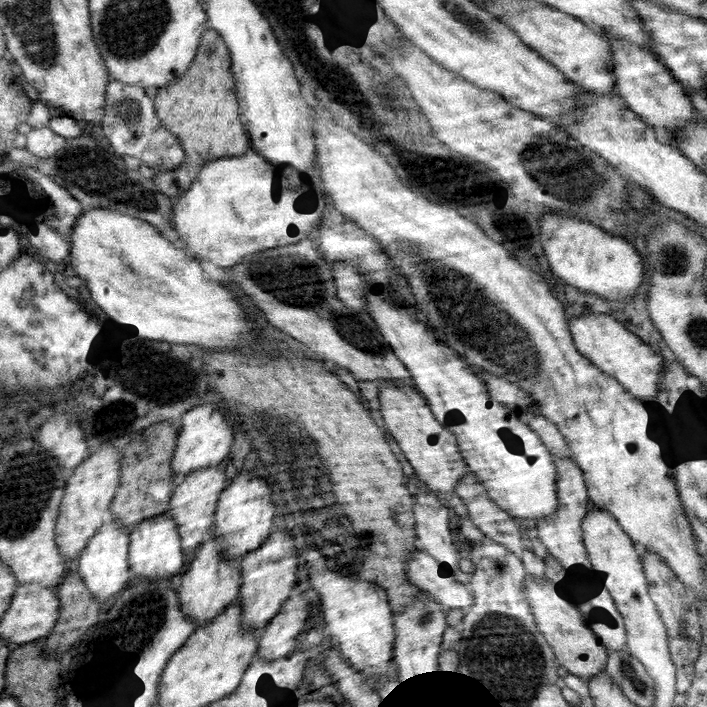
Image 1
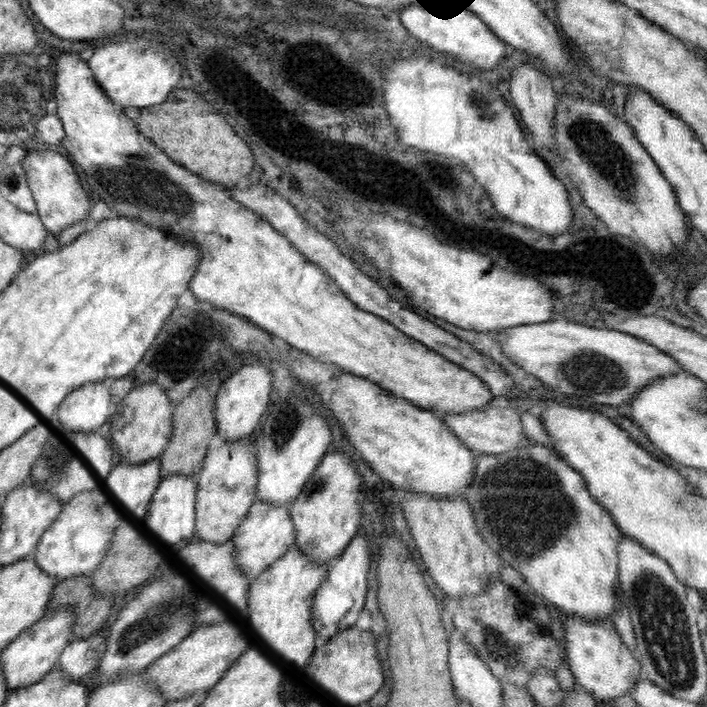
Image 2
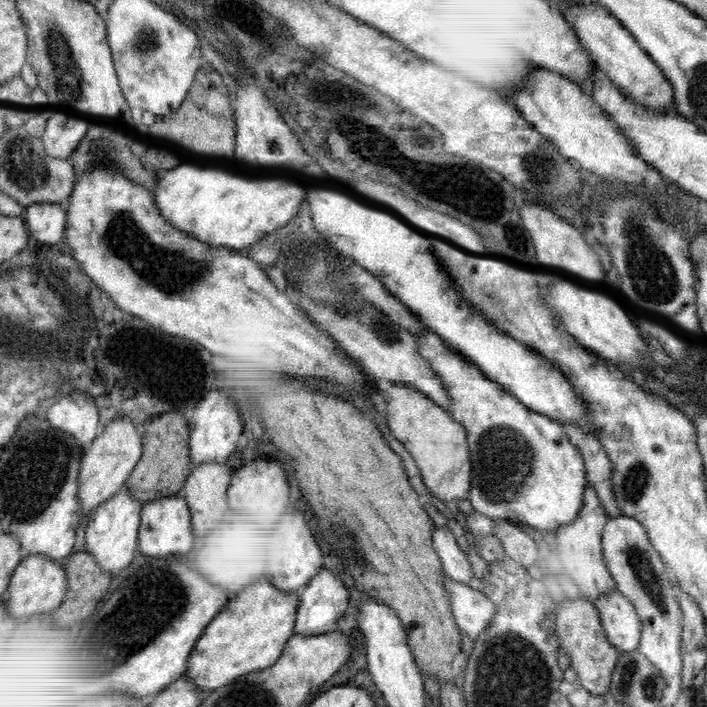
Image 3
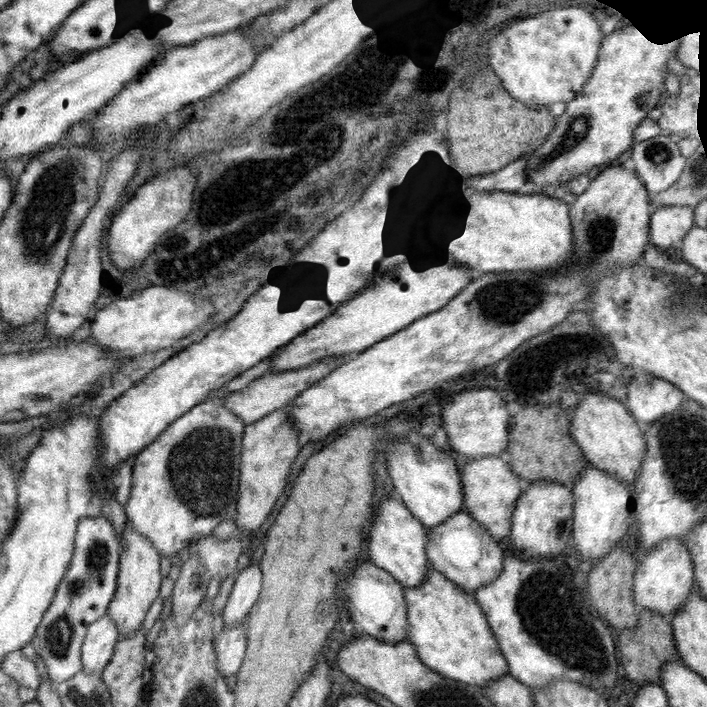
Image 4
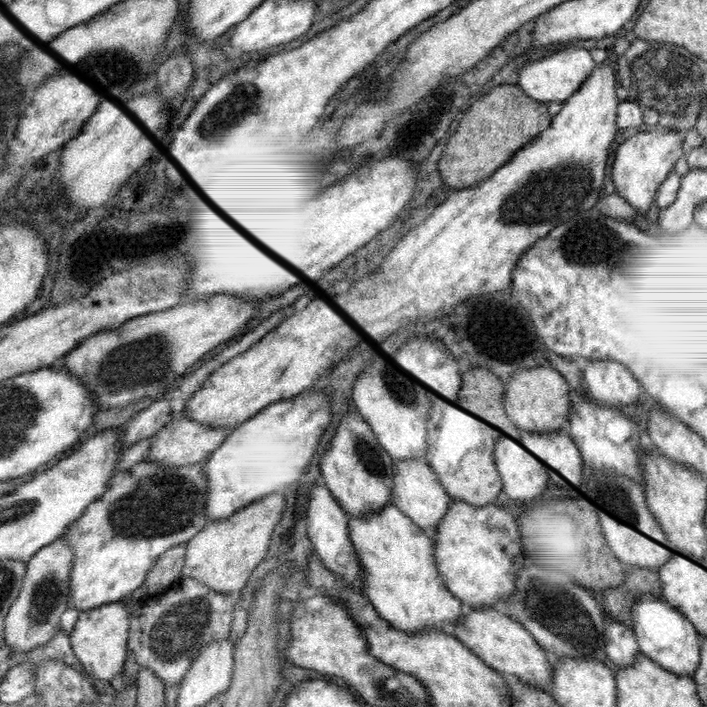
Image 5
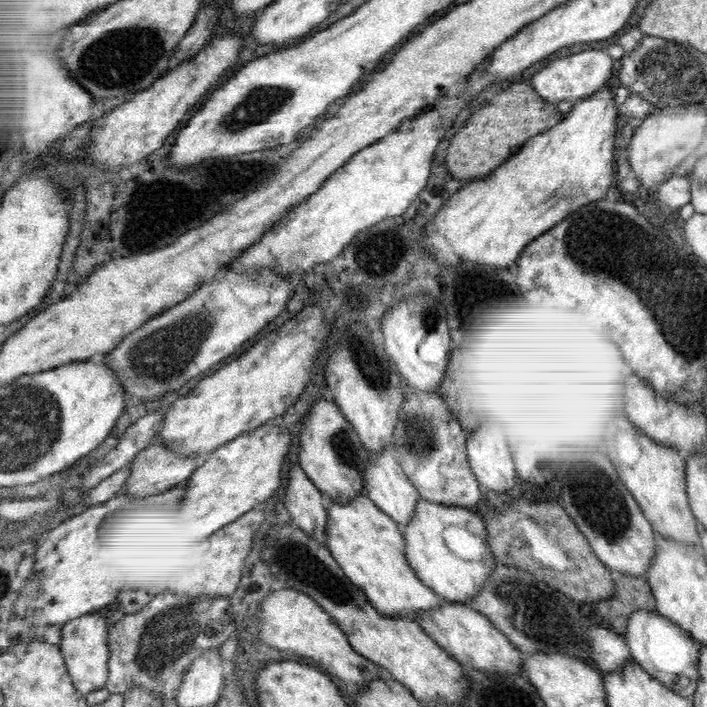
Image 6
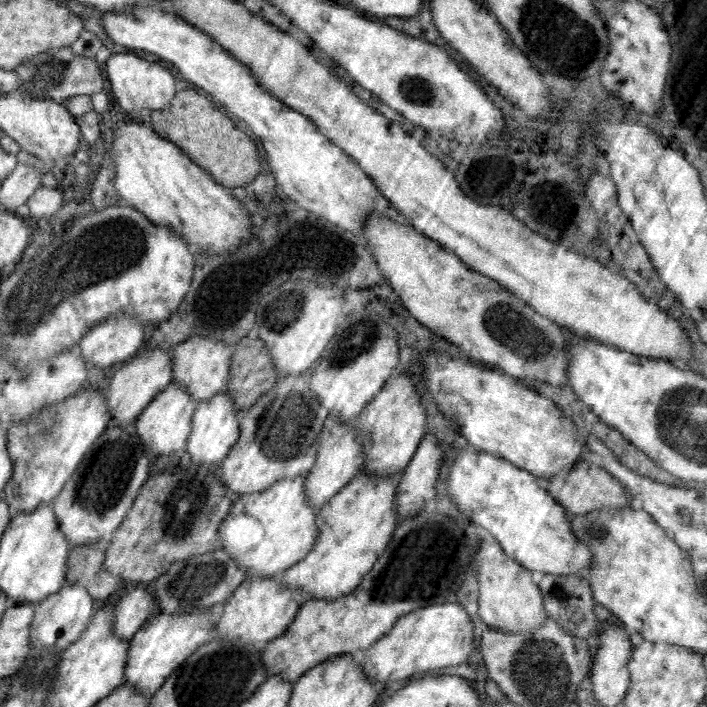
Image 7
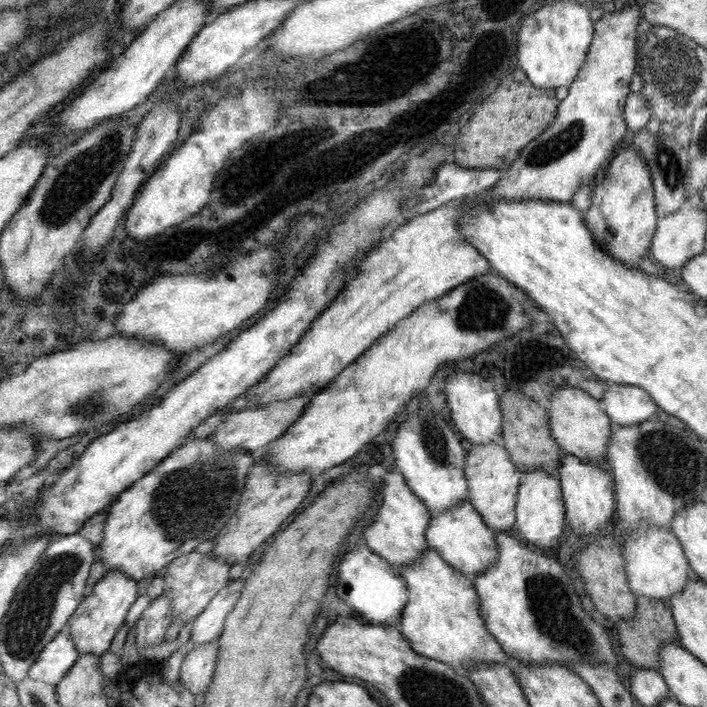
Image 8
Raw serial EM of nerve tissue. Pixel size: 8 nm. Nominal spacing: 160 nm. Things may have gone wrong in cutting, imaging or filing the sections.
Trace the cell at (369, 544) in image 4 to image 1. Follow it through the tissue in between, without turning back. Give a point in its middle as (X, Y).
(266, 579)

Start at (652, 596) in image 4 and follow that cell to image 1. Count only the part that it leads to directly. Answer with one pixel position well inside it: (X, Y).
(34, 609)

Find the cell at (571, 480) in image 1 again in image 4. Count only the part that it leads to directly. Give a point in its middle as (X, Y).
(140, 581)

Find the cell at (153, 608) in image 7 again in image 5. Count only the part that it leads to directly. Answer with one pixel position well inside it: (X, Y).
(622, 650)

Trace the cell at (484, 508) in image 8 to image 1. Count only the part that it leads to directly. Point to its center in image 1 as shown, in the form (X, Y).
(194, 504)

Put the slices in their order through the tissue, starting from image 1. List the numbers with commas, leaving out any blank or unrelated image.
1, 3, 4, 8, 2, 5, 6, 7

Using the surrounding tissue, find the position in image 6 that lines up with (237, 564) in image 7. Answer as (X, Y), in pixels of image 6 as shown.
(463, 573)

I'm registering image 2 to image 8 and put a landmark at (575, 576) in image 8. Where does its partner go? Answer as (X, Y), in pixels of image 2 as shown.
(152, 562)

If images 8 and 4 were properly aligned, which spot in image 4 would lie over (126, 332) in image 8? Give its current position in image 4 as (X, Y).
(120, 325)

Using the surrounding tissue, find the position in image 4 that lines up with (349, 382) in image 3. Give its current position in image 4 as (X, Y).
(350, 394)

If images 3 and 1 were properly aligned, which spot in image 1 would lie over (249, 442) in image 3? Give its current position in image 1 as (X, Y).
(255, 431)

